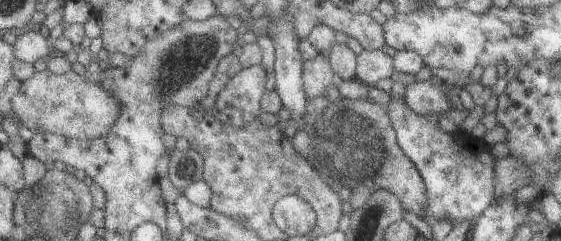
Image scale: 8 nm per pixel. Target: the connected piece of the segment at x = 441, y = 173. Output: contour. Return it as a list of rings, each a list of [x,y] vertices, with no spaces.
[[[391,97],[388,104],[387,116],[395,131],[397,146],[417,169],[426,196],[426,207],[422,220],[432,224],[437,220],[451,220],[451,224],[459,221],[475,220],[489,204],[495,199],[492,189],[492,164],[493,158],[487,146],[484,146],[482,139],[476,139],[471,134],[458,129],[453,133],[444,133],[438,129],[436,118],[415,114],[407,108],[401,97]]]

